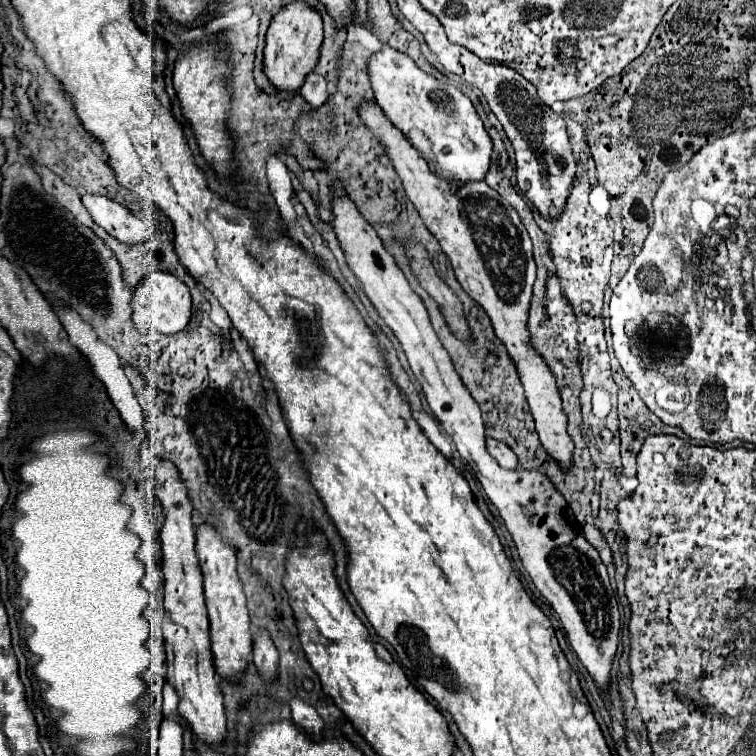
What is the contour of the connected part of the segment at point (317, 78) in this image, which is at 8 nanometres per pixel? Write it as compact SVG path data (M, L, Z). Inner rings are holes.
M309 72L307 78L305 78L305 84L299 90L299 94L303 96L305 102L311 104L311 108L319 108L329 98L327 80L317 72Z

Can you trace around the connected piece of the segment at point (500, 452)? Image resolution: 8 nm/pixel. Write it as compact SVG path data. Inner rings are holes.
M487 438L487 444L489 444L489 454L501 464L501 468L515 470L519 466L517 454L507 444L501 444L501 442L493 440L493 438Z

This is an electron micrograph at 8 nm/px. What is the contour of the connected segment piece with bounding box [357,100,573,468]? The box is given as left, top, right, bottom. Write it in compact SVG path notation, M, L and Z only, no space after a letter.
M361 100L357 112L369 132L381 142L385 154L389 156L395 172L403 182L407 198L415 204L429 232L439 240L443 252L447 254L455 270L459 284L489 314L497 338L501 338L501 342L507 346L509 356L513 358L525 386L525 396L529 400L529 408L535 418L537 434L543 448L563 468L569 468L573 442L567 434L567 420L561 408L555 376L549 372L545 360L533 350L529 342L529 332L525 328L537 266L531 252L531 238L521 224L517 210L493 188L489 188L487 182L455 184L433 174L425 158L419 156L419 152L409 144L405 134L397 132L397 128L389 124L389 118L377 102Z

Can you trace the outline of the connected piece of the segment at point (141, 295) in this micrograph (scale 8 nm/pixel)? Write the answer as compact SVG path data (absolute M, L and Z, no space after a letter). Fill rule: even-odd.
M153 272L149 274L133 292L133 322L141 334L147 334L147 330L161 332L167 336L173 336L177 332L183 332L191 322L191 294L189 288L177 280L173 274L167 272Z

